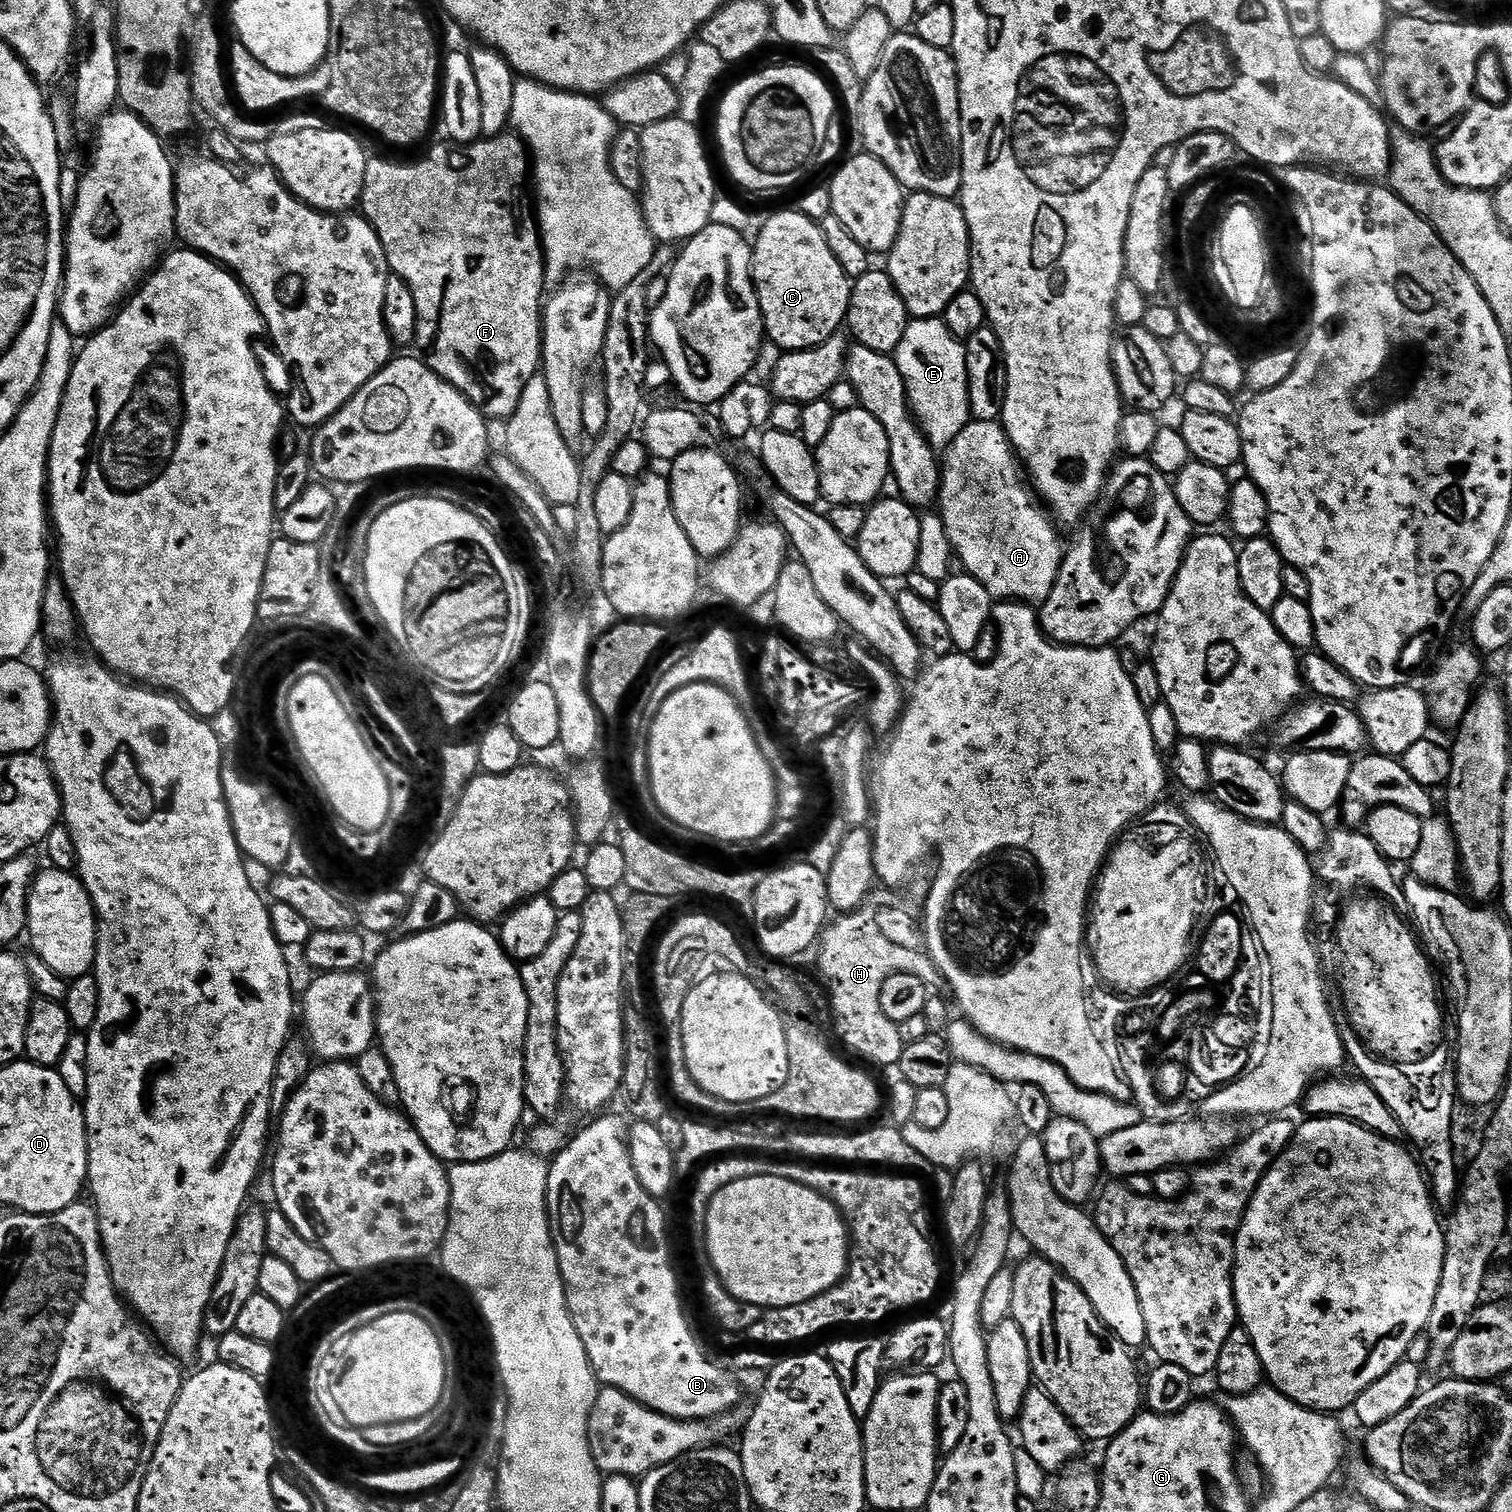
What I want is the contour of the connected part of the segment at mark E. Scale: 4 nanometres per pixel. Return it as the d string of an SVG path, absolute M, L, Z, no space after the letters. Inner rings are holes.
M913 319L908 325L902 342L896 347L894 359L902 374L904 384L908 387L908 403L917 421L922 425L929 441L937 449L947 449L952 440L958 438L959 432L968 425L972 415L972 401L968 396L967 347L945 326L943 319Z

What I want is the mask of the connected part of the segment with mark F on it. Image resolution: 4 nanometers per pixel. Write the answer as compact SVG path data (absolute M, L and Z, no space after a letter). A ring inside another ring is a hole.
M501 134L493 136L487 141L492 153L488 160L464 160L456 168L456 160L444 148L436 148L425 160L416 160L413 164L399 164L396 160L369 159L366 166L366 178L364 179L364 193L360 196L362 212L367 219L372 221L378 238L384 247L384 257L388 259L388 267L391 275L401 276L410 286L414 294L414 306L416 307L416 335L423 338L424 335L432 336L432 349L426 355L426 363L433 372L440 375L441 380L447 380L458 391L468 397L470 403L476 405L489 421L507 421L518 410L519 399L522 398L523 387L534 378L542 368L542 354L544 346L544 330L542 327L542 305L546 300L544 284L546 285L546 265L544 263L544 245L542 232L532 220L524 224L524 236L520 236L520 224L516 221L516 208L508 197L508 188L512 188L524 175L530 172L530 153L528 145L520 139L519 135Z

